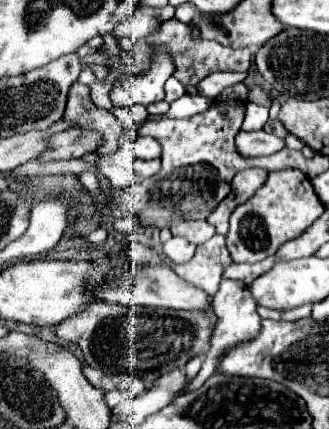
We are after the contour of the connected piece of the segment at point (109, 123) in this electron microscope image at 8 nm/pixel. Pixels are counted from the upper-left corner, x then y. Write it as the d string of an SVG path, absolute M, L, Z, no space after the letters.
M72 84L70 92L68 92L68 106L66 106L66 114L64 118L74 118L74 126L80 128L88 128L88 130L96 130L102 134L102 144L88 154L86 158L94 160L94 158L102 158L106 154L112 154L118 146L120 140L120 132L122 126L120 122L114 118L114 114L96 108L90 100L90 88L84 84Z

